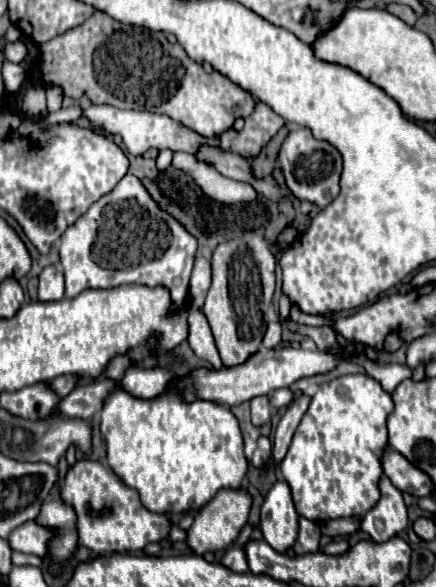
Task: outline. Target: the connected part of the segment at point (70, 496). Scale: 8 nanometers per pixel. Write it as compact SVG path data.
M80 459L68 467L60 497L76 511L78 547L88 547L94 553L142 551L148 543L168 539L172 527L166 513L148 511L136 489L122 483L118 475L94 459Z

